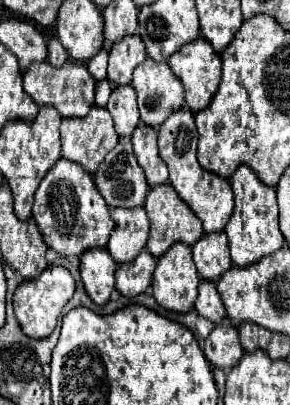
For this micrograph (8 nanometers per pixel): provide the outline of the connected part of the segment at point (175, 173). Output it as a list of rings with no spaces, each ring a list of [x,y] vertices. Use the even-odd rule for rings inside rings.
[[[180,108],[178,112],[172,112],[158,132],[158,148],[162,160],[170,170],[170,184],[174,186],[178,196],[202,220],[206,232],[222,232],[234,208],[234,194],[226,178],[208,172],[198,164],[196,146],[198,146],[198,132],[194,124],[194,114],[188,108]]]

